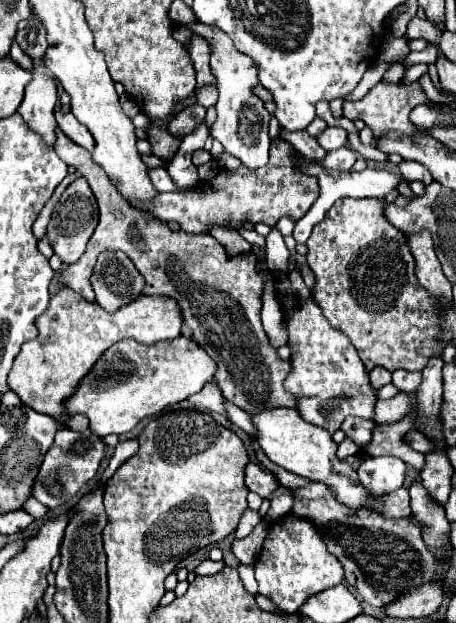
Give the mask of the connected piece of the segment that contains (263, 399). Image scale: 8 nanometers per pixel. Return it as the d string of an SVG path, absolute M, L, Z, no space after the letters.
M58 131L54 151L66 165L82 173L98 199L100 211L100 221L88 241L86 253L74 265L68 265L60 281L80 293L86 301L94 303L94 289L90 287L94 261L102 251L124 251L146 279L146 295L168 295L180 303L184 315L182 333L186 337L194 337L198 345L216 361L218 371L214 381L228 401L246 411L296 407L294 395L282 387L282 381L290 371L290 363L278 359L276 349L268 343L262 329L262 279L254 269L254 261L244 261L244 255L230 257L212 235L170 231L162 221L148 223L138 211L122 201L122 197L110 185L106 173L94 165L92 155L72 143L62 131Z

